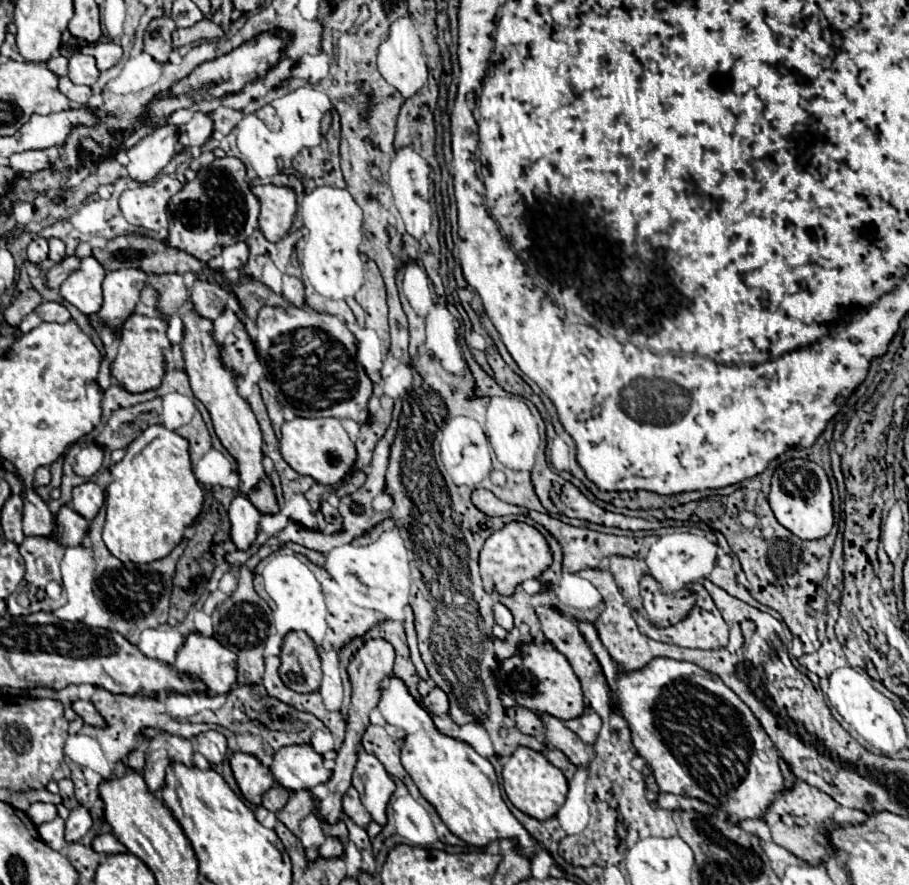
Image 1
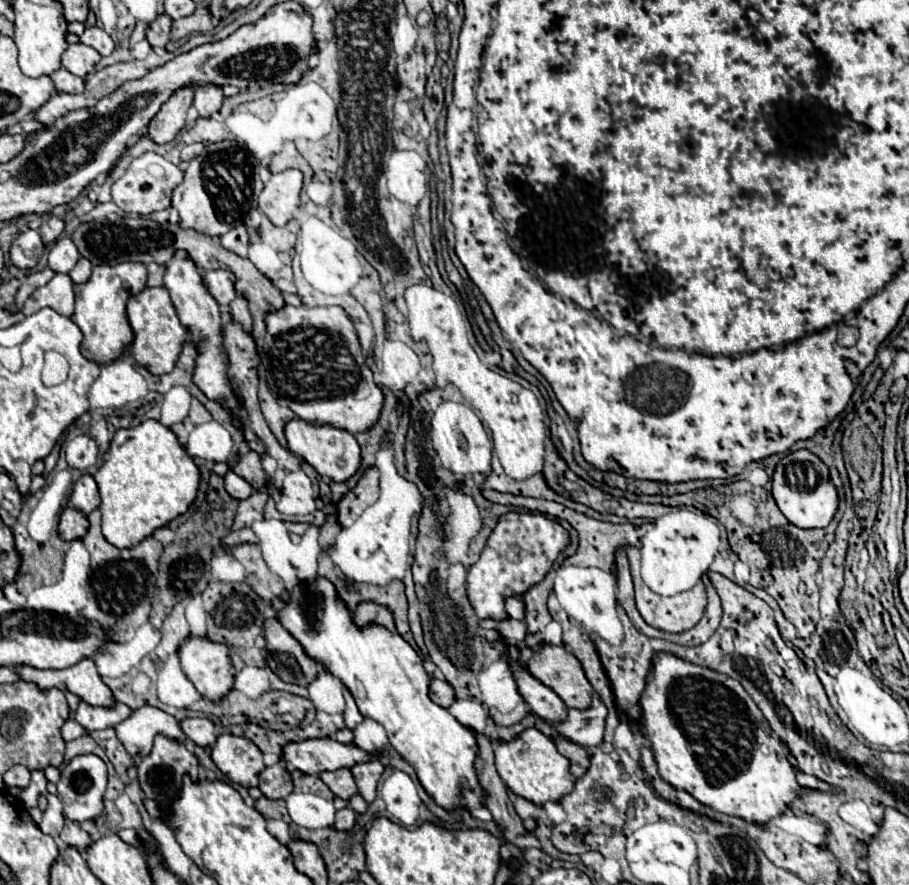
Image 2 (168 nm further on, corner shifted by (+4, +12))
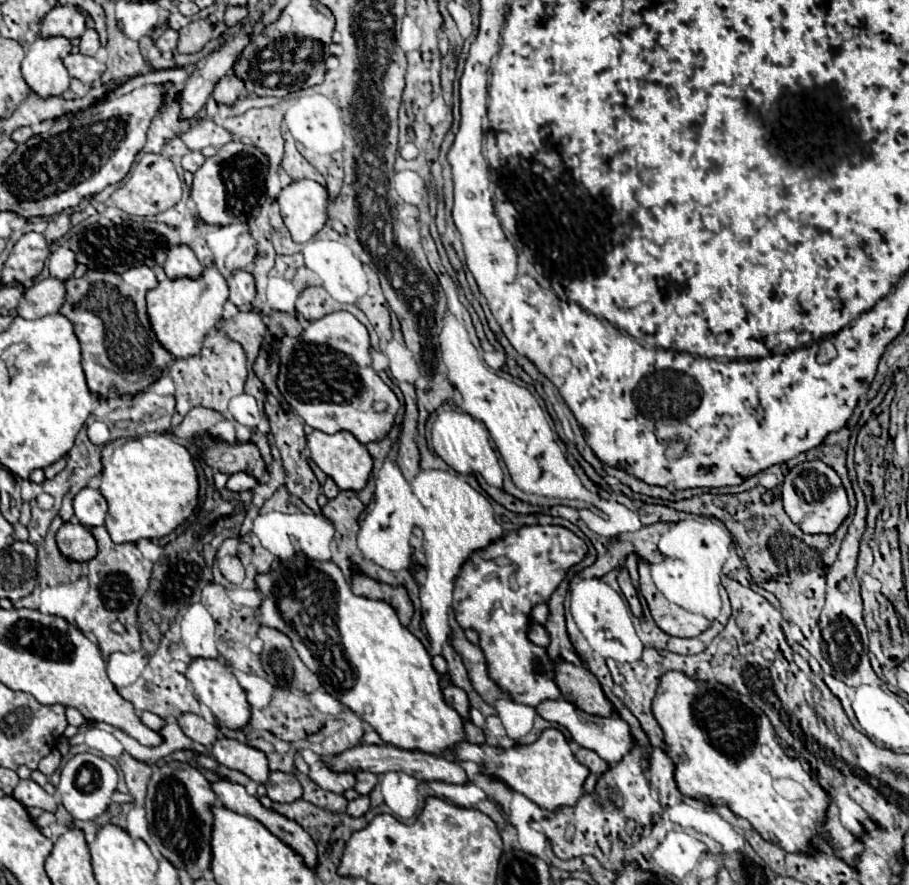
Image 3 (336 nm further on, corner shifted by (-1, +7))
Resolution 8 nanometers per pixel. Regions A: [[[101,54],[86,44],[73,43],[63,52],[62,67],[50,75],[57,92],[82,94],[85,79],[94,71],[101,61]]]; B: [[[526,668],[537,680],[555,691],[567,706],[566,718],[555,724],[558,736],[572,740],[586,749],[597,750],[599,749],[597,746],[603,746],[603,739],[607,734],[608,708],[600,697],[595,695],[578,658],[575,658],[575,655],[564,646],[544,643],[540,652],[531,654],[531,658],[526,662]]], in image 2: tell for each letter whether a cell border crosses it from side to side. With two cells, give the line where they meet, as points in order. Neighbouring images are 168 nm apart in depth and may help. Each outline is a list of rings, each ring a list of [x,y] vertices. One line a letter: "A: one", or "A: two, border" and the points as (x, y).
A: two, border (62, 67), (73, 73), (84, 79)
B: two, border (595, 695), (590, 706), (584, 709), (577, 709), (575, 707), (568, 709)

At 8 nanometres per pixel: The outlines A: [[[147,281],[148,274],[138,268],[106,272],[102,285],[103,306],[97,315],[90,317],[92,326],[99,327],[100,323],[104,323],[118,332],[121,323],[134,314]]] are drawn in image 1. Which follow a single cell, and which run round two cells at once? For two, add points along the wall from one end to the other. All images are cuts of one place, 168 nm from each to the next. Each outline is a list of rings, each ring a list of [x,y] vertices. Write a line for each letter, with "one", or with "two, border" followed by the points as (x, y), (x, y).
A: one

